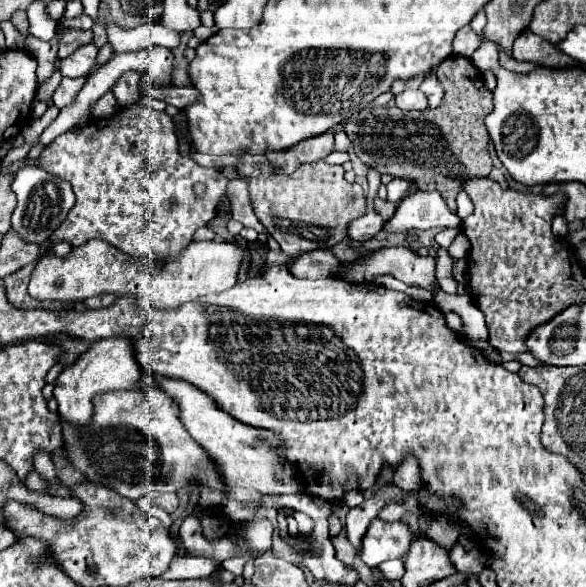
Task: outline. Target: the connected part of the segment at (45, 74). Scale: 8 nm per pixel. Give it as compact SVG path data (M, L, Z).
M54 36L52 40L44 42L38 38L28 40L26 38L26 50L38 60L38 82L44 84L52 78L52 74L56 72L56 60L58 60L58 36Z

